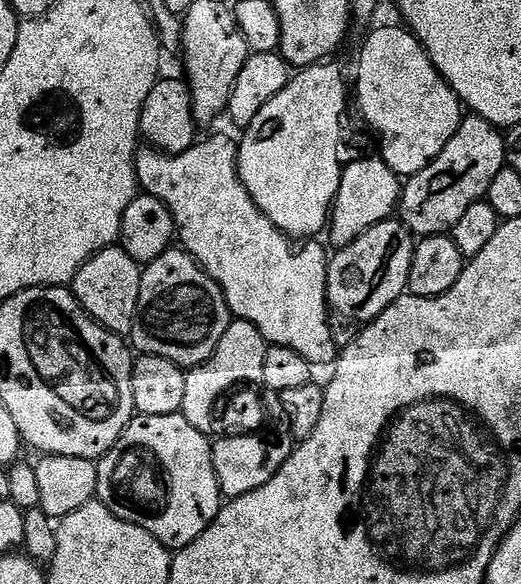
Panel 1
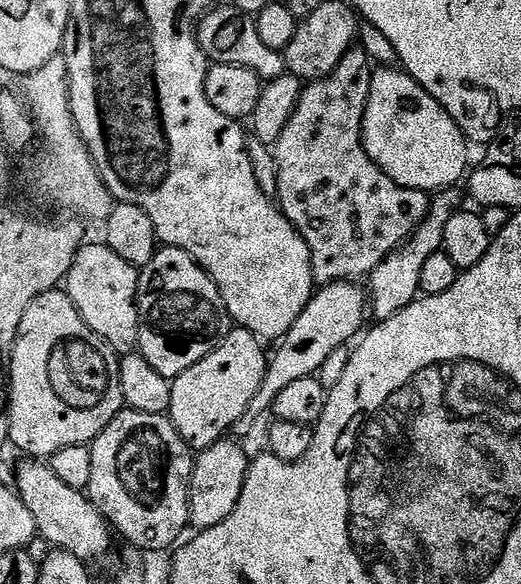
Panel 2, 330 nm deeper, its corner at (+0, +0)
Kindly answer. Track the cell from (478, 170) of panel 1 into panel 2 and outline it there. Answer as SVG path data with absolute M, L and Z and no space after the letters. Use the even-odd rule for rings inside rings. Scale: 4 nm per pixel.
M441 190L431 197L428 213L426 218L419 226L412 231L412 237L404 241L399 248L393 250L389 256L382 258L382 262L378 262L378 266L366 280L366 296L370 301L370 312L376 315L377 321L386 318L394 318L394 314L398 314L402 310L406 310L406 306L410 306L420 296L420 282L422 280L422 266L430 259L430 254L441 251L444 246L444 235L446 234L446 222L450 222L450 218L461 207L459 191Z

